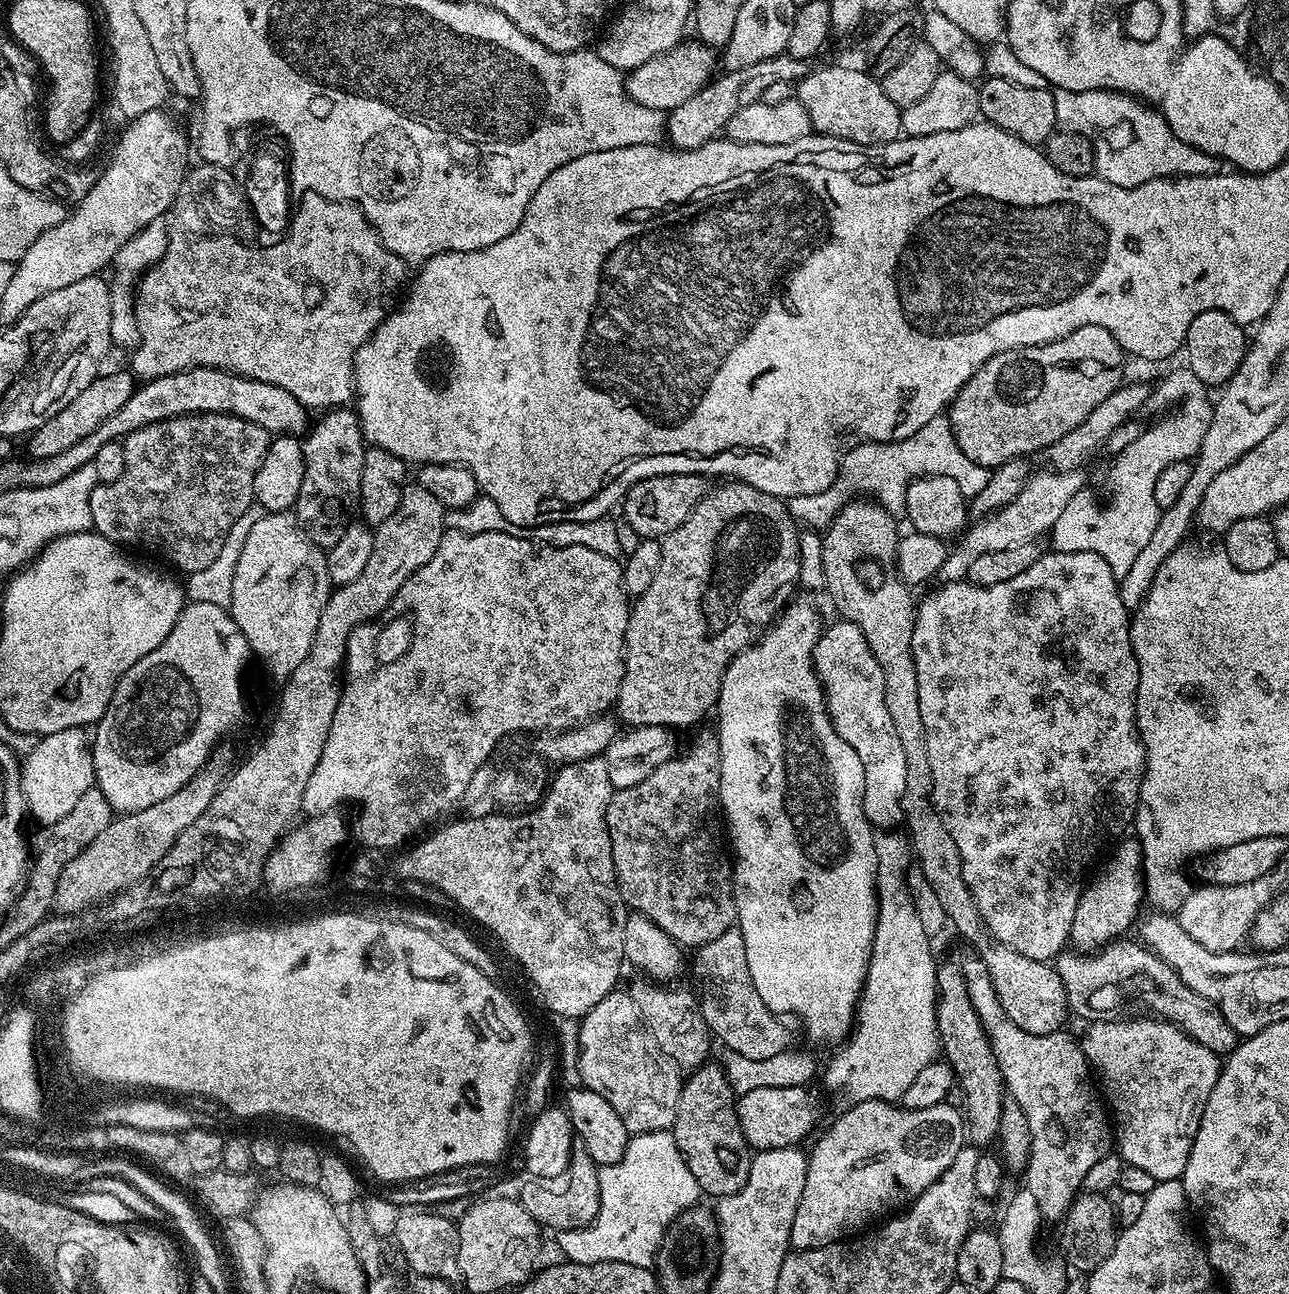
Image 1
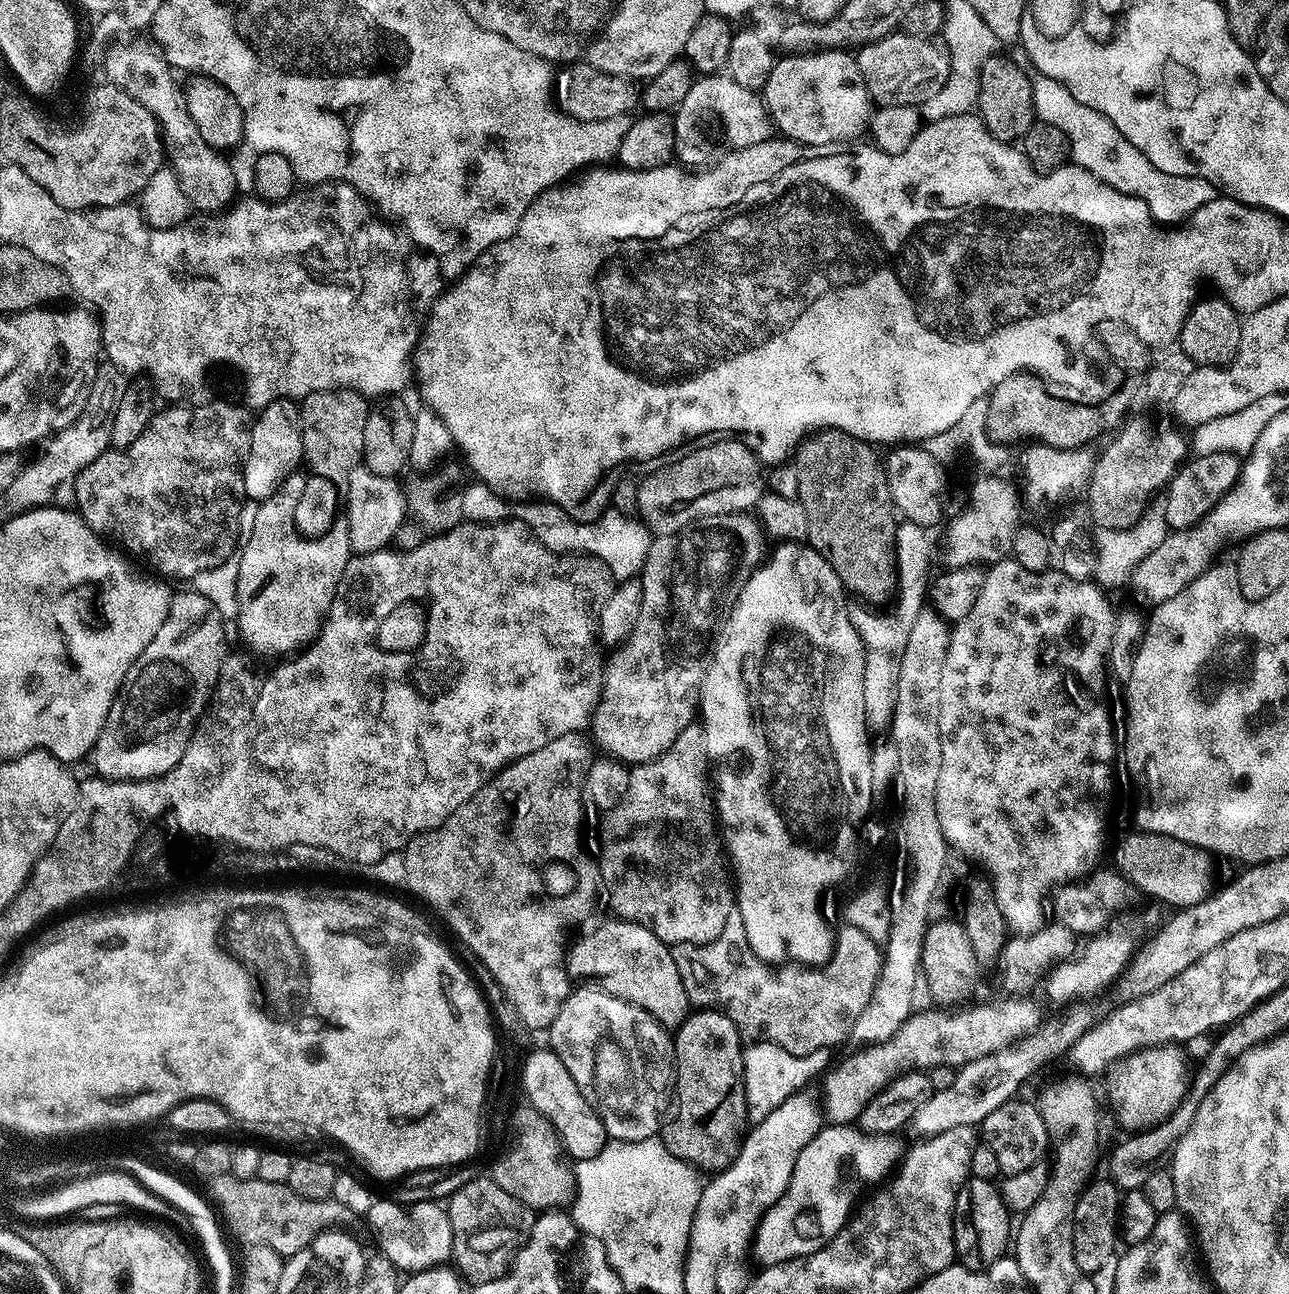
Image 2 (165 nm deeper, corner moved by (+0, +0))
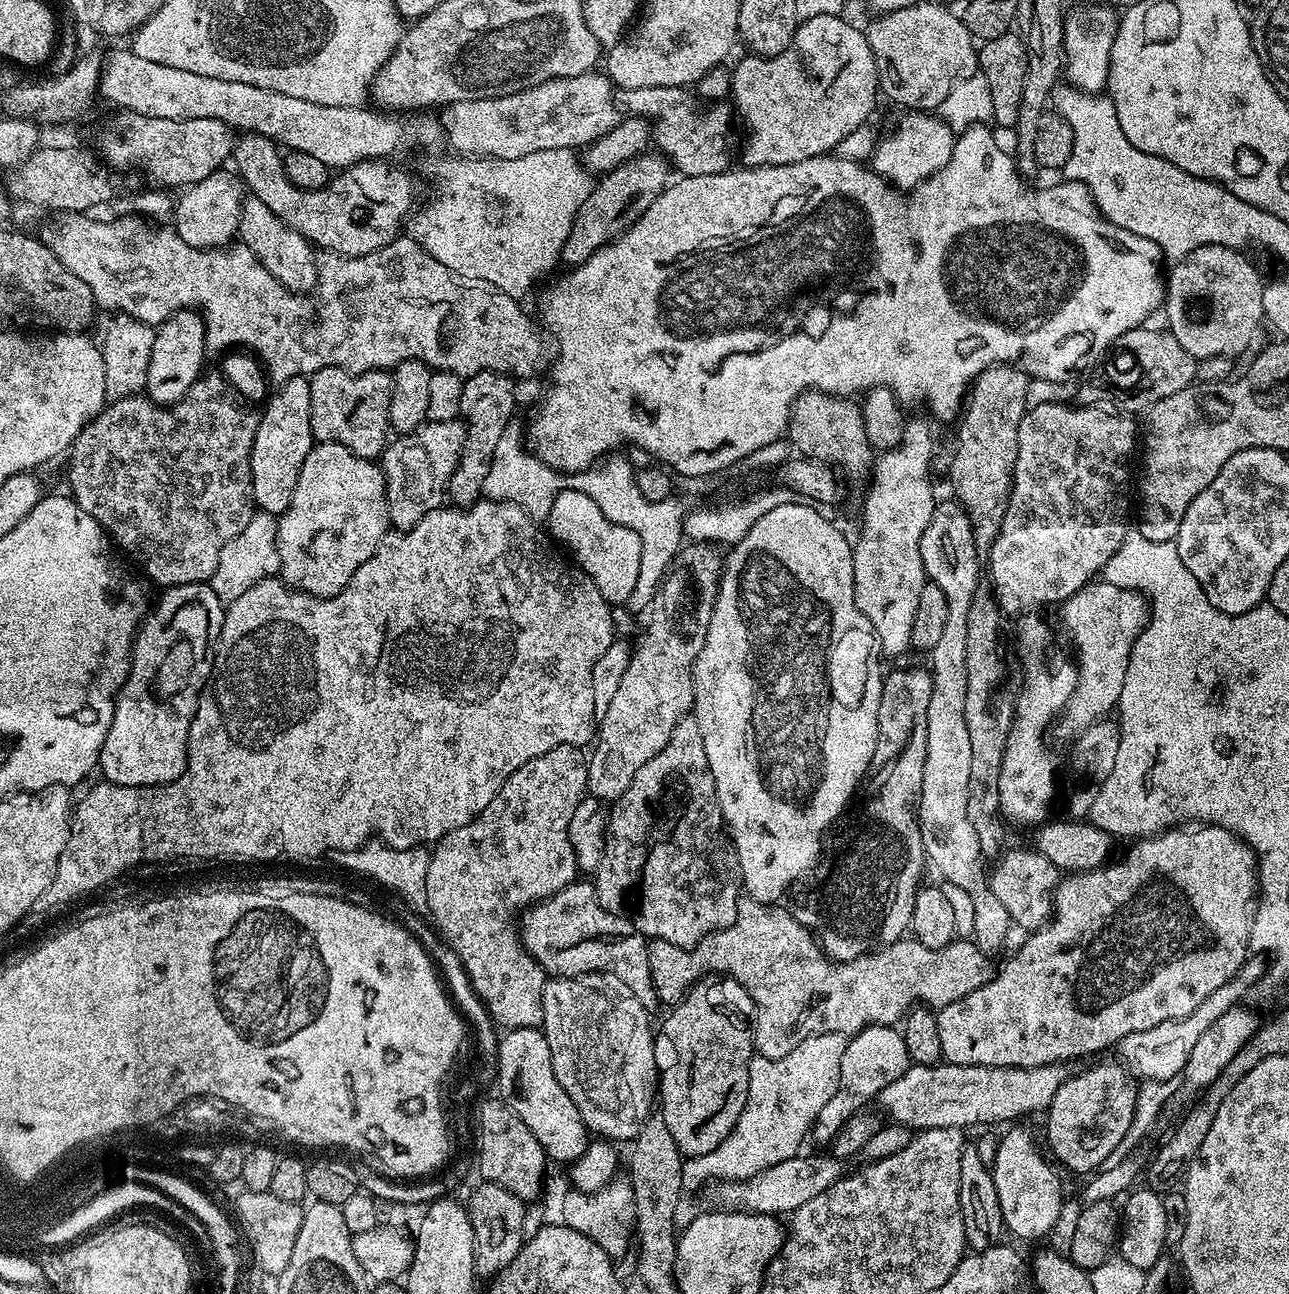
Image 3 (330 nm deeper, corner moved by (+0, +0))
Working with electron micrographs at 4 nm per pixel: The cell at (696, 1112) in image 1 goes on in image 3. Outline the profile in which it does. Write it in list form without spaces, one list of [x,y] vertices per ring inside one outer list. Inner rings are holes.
[[[697,982],[684,993],[679,1004],[655,1033],[652,1049],[658,1073],[658,1114],[666,1122],[670,1138],[685,1157],[701,1156],[714,1150],[730,1134],[744,1109],[748,1093],[748,1064],[754,1055],[752,1033],[724,1009],[724,996],[712,982]]]

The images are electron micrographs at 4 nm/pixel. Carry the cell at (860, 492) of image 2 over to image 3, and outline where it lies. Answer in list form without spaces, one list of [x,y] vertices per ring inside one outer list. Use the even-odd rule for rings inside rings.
[[[809,389],[793,400],[788,409],[788,425],[784,429],[791,449],[801,458],[825,464],[852,476],[867,467],[872,449],[866,438],[863,411],[853,399],[831,396]]]

